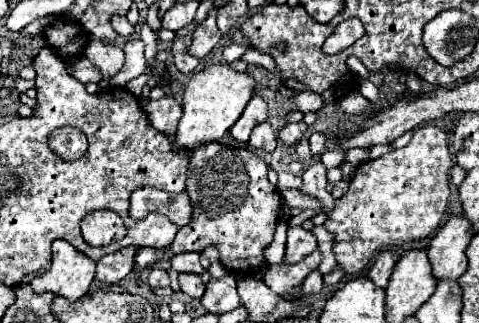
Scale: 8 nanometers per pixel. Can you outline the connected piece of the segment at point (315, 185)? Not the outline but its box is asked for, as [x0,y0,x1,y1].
[300,162,336,210]

